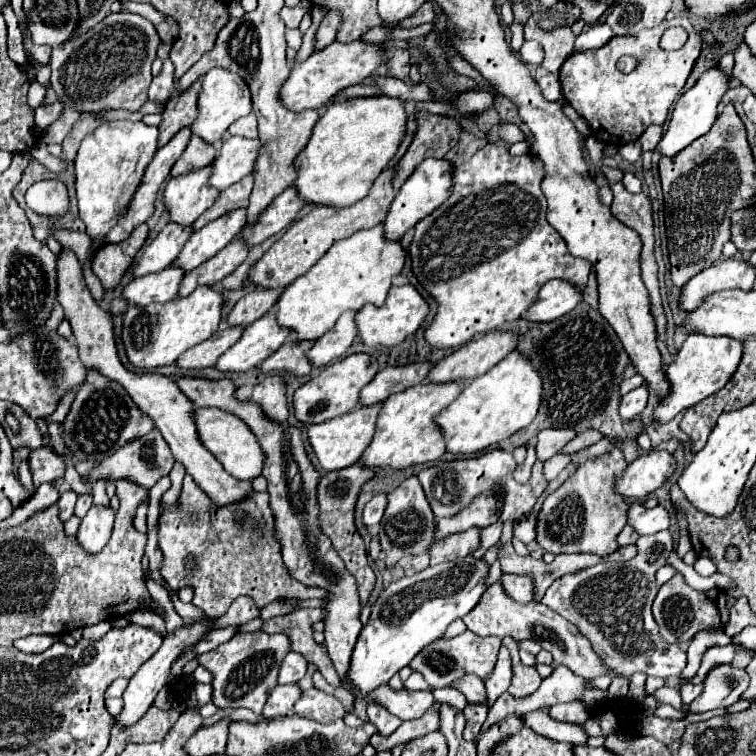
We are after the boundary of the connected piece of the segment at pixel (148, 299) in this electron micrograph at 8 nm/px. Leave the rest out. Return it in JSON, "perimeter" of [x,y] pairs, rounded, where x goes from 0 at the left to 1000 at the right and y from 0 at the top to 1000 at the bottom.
{"perimeter":[[[218,353],[216,358],[208,358],[202,364],[192,364],[187,369],[176,369],[165,385],[163,393],[179,403],[197,403],[197,401],[218,401],[226,398],[234,385],[237,377],[242,372],[245,358],[239,358],[239,353]]]}

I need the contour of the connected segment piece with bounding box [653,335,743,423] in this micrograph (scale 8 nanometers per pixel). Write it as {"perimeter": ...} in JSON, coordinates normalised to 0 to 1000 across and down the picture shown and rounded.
{"perimeter":[[[911,443],[898,462],[893,478],[882,485],[882,501],[888,507],[888,520],[872,533],[866,541],[866,554],[872,560],[882,560],[896,546],[917,538],[927,528],[943,522],[946,517],[956,515],[959,507],[967,501],[970,491],[975,491],[975,480],[980,480],[983,470],[983,451],[970,451],[959,446],[933,446],[933,443]]]}

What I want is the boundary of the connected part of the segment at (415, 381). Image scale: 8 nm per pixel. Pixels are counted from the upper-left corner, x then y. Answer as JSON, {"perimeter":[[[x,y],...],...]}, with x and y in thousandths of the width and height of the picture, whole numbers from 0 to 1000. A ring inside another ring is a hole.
{"perimeter":[[[541,480],[541,483],[525,483],[525,485],[509,485],[496,496],[496,501],[480,512],[478,517],[478,536],[493,536],[501,530],[509,530],[515,522],[536,517],[538,512],[554,509],[565,501],[570,485],[575,480]]]}

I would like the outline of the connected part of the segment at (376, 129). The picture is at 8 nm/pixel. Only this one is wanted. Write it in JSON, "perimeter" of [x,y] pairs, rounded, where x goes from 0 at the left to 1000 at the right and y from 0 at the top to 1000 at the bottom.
{"perimeter":[[[493,126],[493,128],[464,128],[456,134],[443,134],[440,139],[435,139],[433,149],[419,160],[406,194],[393,208],[396,218],[396,234],[390,239],[393,253],[409,269],[435,271],[446,276],[472,269],[488,255],[488,247],[493,247],[493,237],[499,237],[499,231],[515,218],[536,176],[538,176],[538,149],[536,149],[536,134],[528,128]]]}

